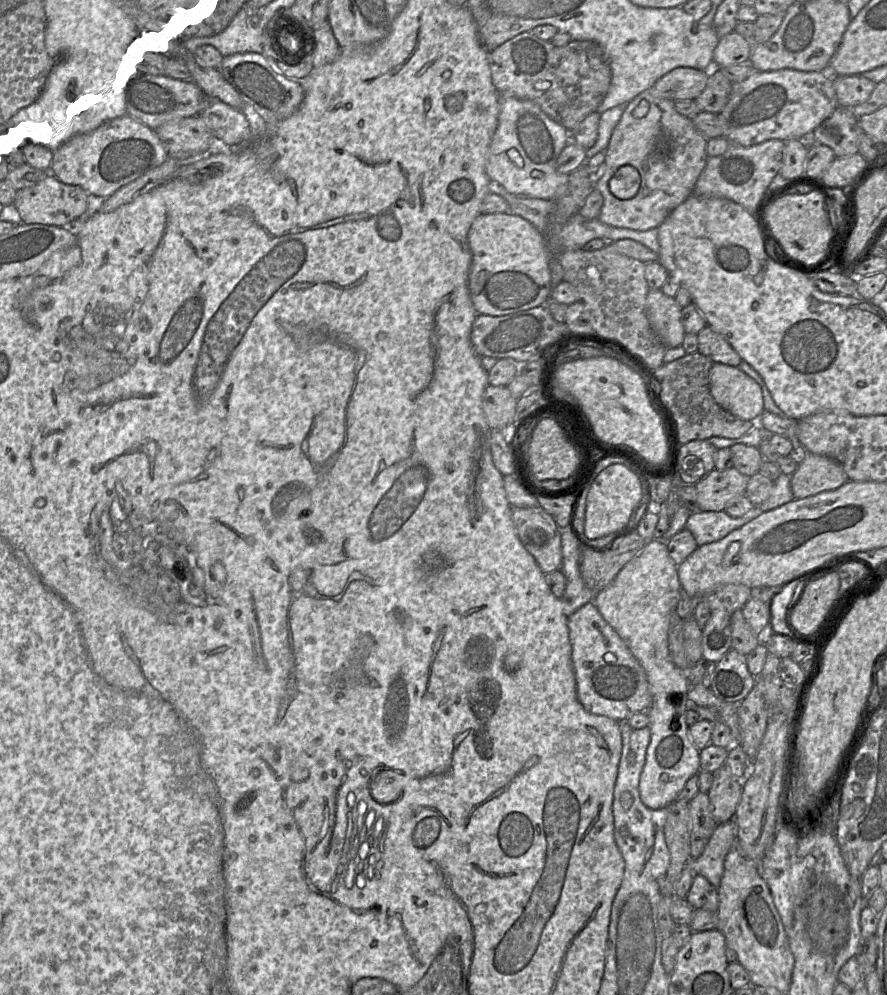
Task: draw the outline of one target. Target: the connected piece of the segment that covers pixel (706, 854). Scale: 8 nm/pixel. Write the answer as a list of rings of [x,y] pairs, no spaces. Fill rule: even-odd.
[[[735,819],[717,824],[702,854],[696,859],[690,859],[687,865],[694,874],[704,876],[717,888],[723,875],[725,857],[736,847],[736,838]]]

